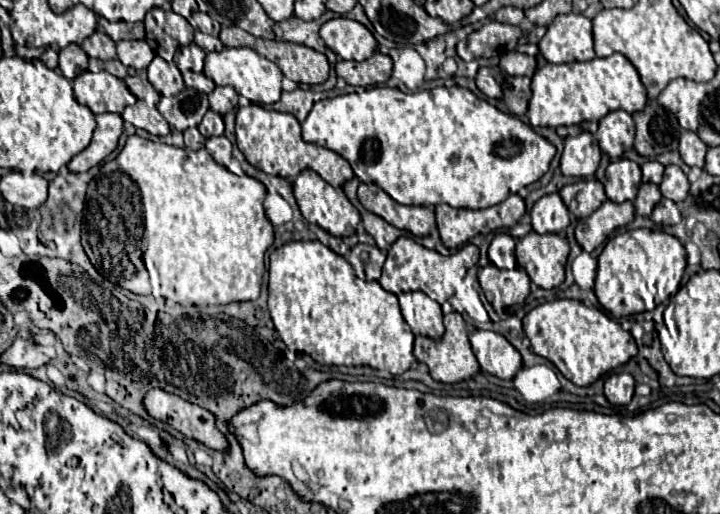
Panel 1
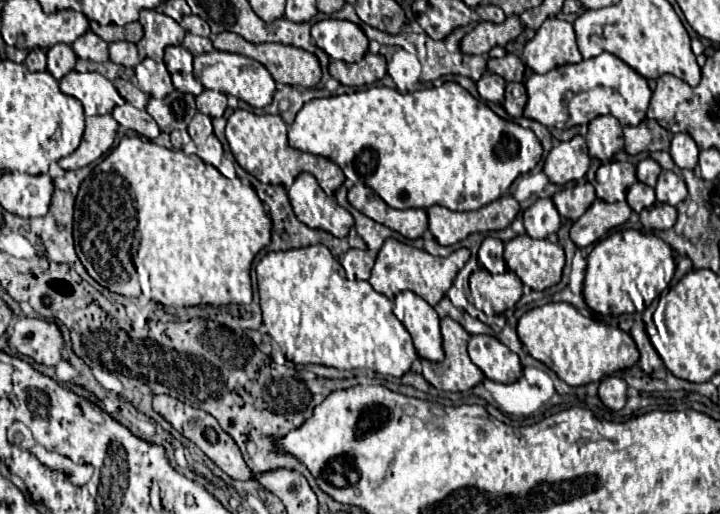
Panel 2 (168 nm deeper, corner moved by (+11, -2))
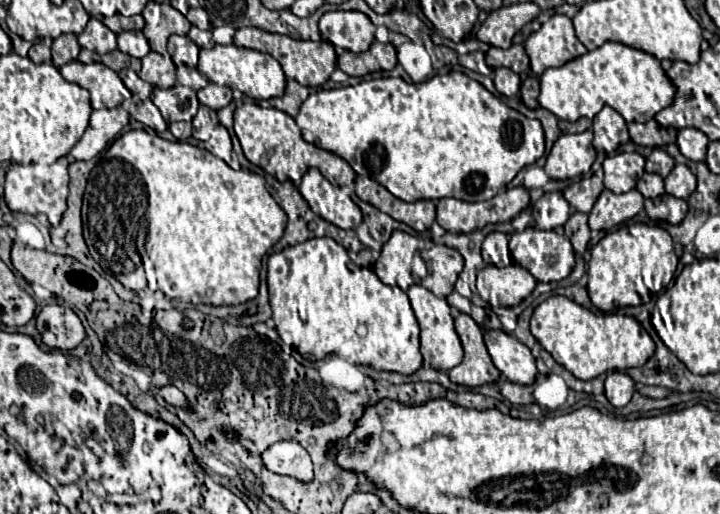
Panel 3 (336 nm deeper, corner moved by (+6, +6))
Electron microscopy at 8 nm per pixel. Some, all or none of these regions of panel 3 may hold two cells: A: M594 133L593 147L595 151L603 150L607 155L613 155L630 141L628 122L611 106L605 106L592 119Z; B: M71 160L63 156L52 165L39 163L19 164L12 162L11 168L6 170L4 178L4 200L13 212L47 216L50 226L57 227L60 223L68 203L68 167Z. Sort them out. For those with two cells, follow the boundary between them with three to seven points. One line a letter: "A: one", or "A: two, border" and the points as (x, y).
A: one
B: one

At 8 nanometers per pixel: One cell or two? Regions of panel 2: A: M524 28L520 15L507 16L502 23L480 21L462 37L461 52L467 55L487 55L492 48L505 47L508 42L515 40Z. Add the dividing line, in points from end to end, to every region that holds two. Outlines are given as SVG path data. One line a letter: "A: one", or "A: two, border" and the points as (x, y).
A: one

